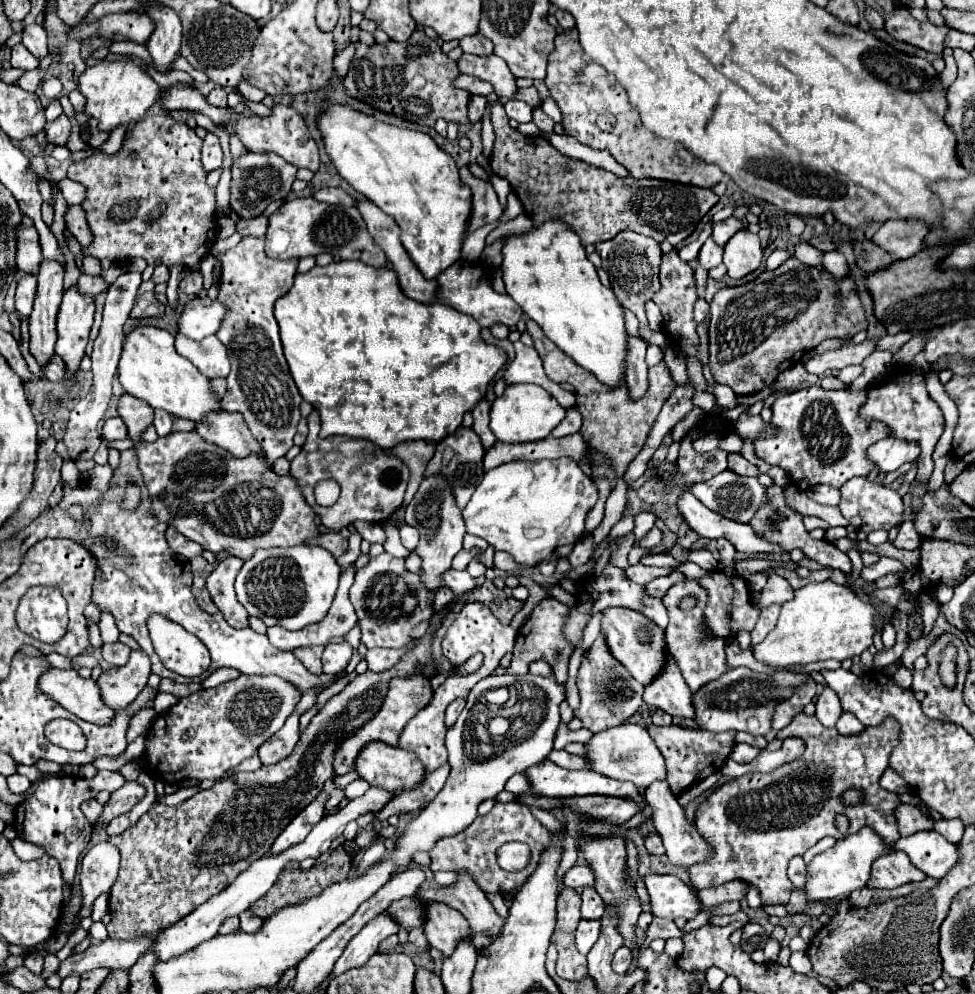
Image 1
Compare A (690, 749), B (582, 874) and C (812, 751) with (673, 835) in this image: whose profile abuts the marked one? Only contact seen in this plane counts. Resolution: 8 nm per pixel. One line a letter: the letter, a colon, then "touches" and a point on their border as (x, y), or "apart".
A: touches (670, 787)
B: apart
C: touches (703, 838)

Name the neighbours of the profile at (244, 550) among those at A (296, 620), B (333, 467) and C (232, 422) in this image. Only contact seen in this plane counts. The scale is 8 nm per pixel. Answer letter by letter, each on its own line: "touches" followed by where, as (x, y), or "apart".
A: touches (273, 547)
B: touches (302, 494)
C: touches (225, 449)

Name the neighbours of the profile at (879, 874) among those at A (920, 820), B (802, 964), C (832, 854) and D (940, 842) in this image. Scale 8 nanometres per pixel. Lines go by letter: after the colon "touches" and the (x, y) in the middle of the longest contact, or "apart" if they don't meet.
A: apart
B: apart
C: touches (871, 867)
D: touches (910, 861)

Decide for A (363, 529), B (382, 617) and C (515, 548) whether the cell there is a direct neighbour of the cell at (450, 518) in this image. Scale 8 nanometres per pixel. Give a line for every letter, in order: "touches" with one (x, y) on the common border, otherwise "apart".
A: apart
B: touches (423, 585)
C: touches (463, 521)

